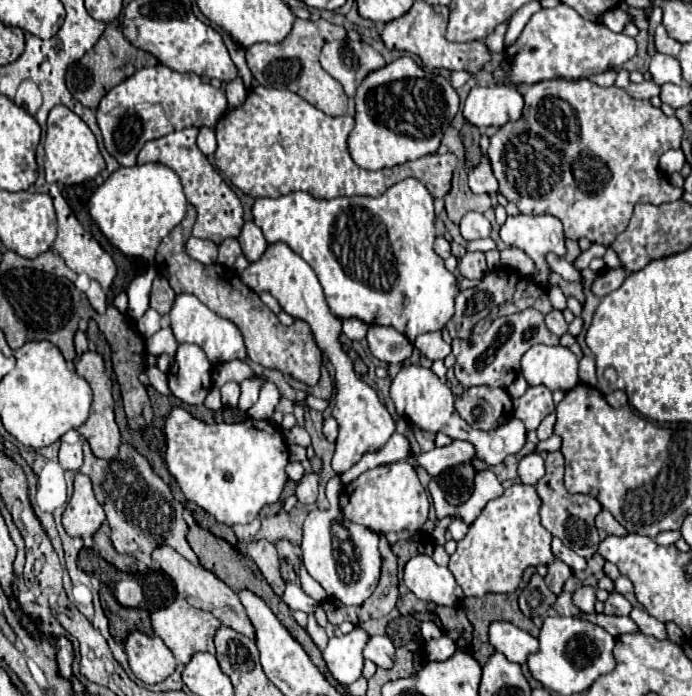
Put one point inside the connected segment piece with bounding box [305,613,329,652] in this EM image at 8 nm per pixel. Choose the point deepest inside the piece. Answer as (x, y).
(318, 635)

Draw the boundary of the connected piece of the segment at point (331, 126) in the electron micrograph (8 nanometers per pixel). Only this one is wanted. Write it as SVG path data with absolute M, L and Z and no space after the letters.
M260 85L248 93L240 107L230 109L218 121L218 149L214 153L214 161L232 185L254 199L280 197L292 191L308 191L316 199L354 195L376 197L384 193L384 183L388 189L406 177L420 179L434 199L446 197L456 169L456 157L452 153L432 153L390 169L366 171L358 167L348 153L348 135L354 125L354 120L342 120L342 117L322 113L292 91Z

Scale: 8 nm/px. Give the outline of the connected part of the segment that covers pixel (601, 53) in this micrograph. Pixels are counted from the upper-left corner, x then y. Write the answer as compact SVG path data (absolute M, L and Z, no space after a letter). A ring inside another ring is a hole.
M560 3L554 9L540 9L532 15L508 55L516 55L508 69L510 83L534 85L546 79L578 79L604 73L608 67L620 67L636 55L636 41L624 33L610 31L606 25L586 21L572 7Z

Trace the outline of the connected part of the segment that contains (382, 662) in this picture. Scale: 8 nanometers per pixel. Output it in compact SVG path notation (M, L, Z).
M376 635L376 637L370 637L370 641L366 643L364 657L376 663L376 667L380 669L392 669L396 659L396 649L386 635Z

